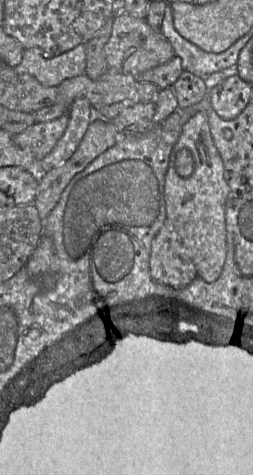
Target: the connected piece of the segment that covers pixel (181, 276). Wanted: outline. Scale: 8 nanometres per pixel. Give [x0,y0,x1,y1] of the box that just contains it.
[149,218,198,288]

